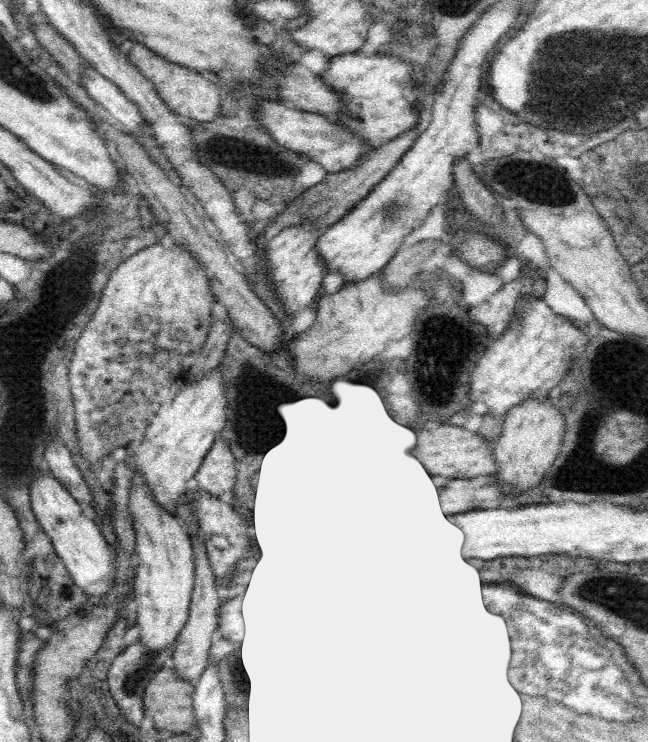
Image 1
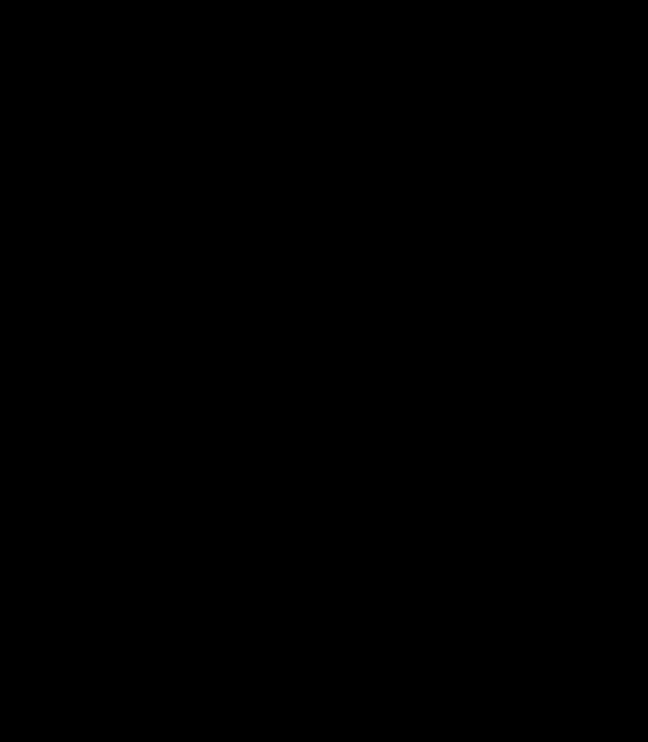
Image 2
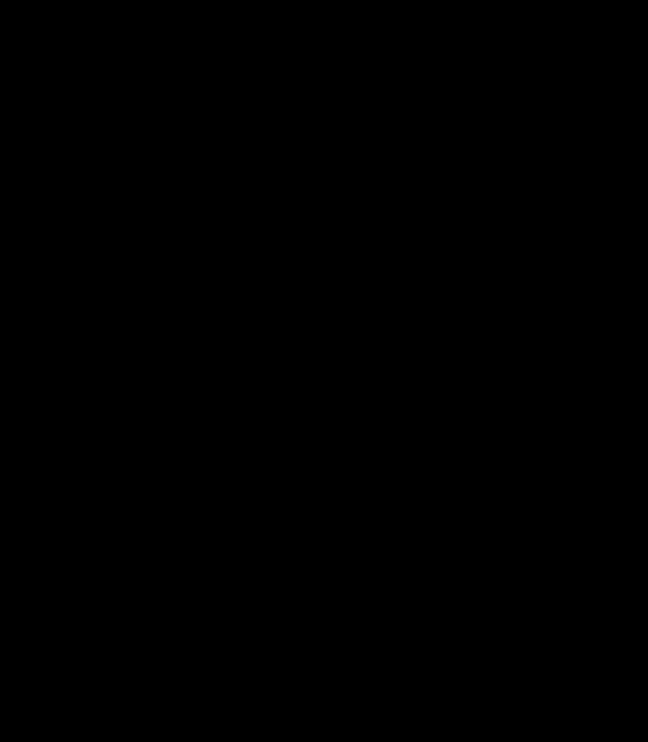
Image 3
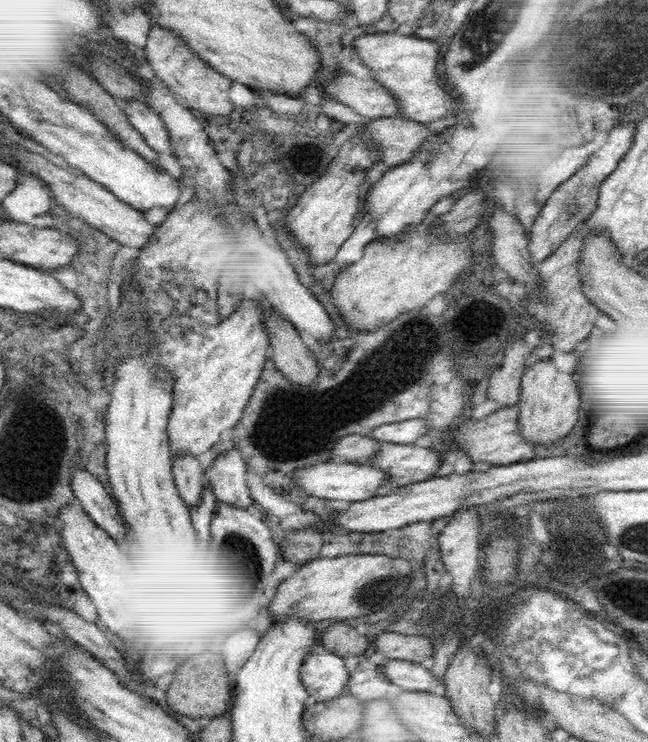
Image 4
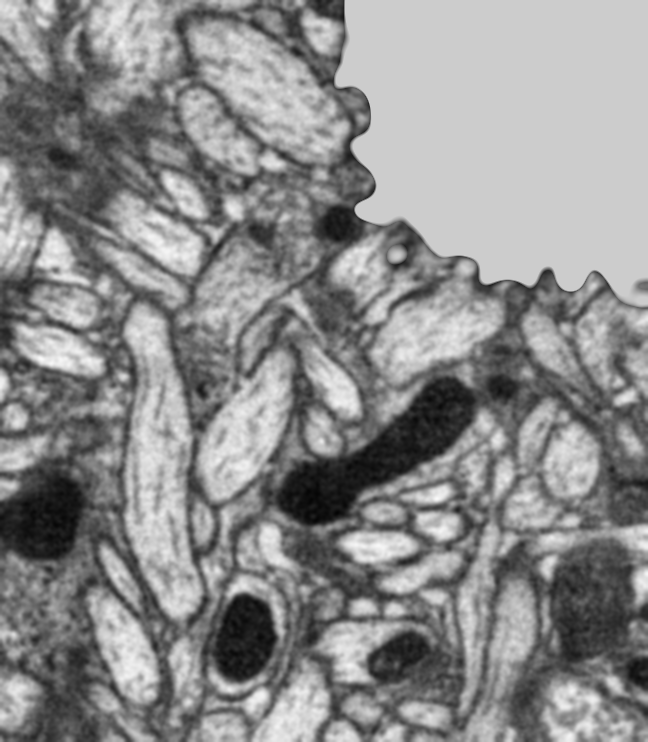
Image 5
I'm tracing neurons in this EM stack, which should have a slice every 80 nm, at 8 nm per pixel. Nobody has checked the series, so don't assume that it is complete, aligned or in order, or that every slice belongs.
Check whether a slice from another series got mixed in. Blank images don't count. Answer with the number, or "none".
none

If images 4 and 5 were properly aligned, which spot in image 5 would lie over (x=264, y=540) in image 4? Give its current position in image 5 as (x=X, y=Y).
(x=277, y=601)

